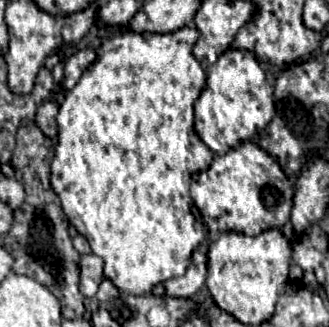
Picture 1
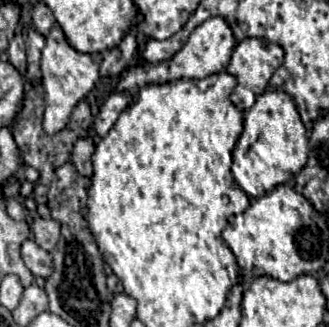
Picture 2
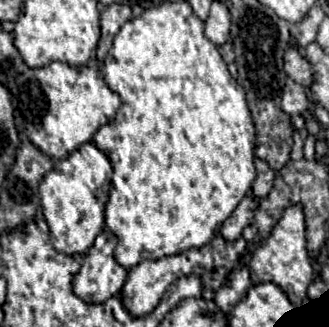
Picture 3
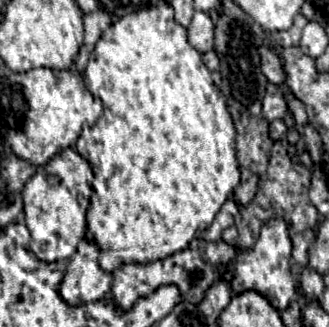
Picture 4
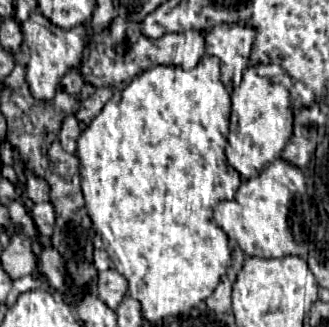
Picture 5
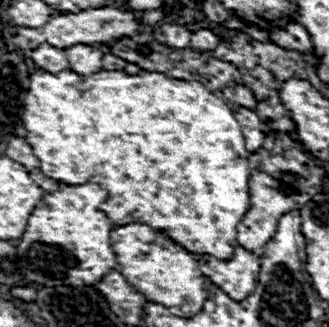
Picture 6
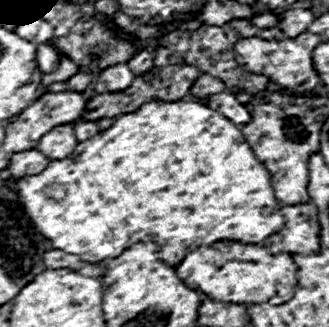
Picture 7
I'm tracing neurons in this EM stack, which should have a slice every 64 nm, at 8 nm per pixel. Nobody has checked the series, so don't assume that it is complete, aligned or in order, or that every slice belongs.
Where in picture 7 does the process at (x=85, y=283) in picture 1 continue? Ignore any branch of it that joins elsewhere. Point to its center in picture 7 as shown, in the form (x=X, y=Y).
(x=59, y=142)

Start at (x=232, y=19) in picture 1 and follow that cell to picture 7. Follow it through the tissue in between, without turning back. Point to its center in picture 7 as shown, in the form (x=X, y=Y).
(x=300, y=235)

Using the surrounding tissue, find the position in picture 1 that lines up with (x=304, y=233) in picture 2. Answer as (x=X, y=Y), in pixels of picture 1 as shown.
(x=270, y=188)

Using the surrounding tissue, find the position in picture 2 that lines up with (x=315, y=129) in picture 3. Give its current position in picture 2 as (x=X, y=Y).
(x=29, y=202)

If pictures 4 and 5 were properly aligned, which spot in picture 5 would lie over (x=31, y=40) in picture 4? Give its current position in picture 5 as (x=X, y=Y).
(x=282, y=286)

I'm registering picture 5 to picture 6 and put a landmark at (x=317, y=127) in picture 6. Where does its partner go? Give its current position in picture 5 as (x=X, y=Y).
(x=60, y=47)

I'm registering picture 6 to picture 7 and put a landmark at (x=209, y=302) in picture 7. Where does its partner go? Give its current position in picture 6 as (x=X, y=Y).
(x=120, y=275)

